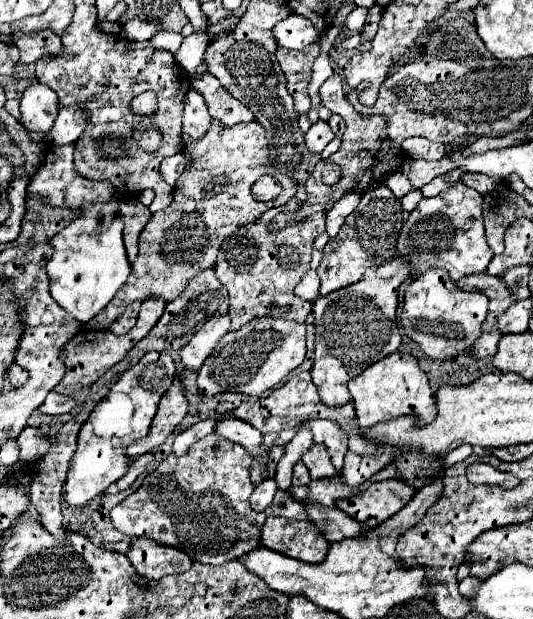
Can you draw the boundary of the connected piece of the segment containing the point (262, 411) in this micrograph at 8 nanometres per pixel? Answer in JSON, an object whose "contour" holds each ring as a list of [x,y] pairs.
{"contour":[[[299,372],[295,376],[291,376],[281,388],[275,388],[267,398],[259,398],[259,400],[253,400],[253,402],[243,402],[239,408],[235,408],[233,412],[229,412],[231,416],[243,420],[243,422],[249,422],[251,426],[255,426],[261,434],[275,434],[275,432],[281,432],[283,428],[295,428],[297,424],[305,422],[305,420],[313,420],[313,418],[329,418],[333,422],[339,422],[344,424],[342,427],[348,433],[348,448],[361,456],[367,454],[373,454],[375,448],[373,444],[362,440],[354,427],[354,423],[347,423],[356,421],[355,410],[353,410],[353,404],[345,404],[345,406],[339,406],[339,408],[327,408],[321,400],[319,400],[319,394],[317,394],[317,388],[315,384],[311,382],[311,374],[309,372]]]}

